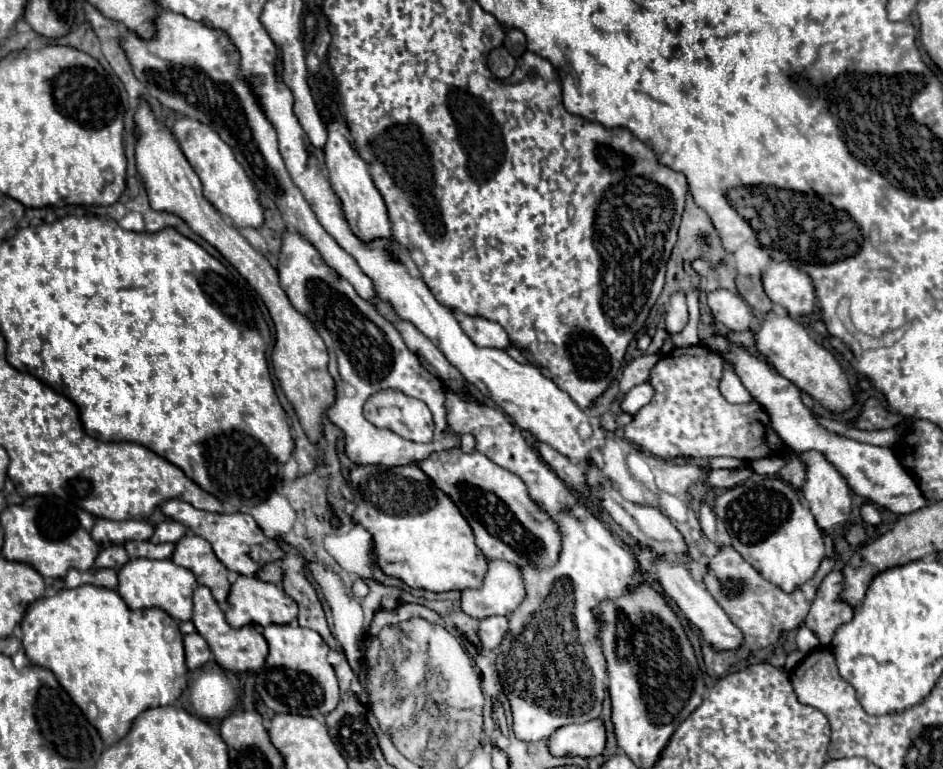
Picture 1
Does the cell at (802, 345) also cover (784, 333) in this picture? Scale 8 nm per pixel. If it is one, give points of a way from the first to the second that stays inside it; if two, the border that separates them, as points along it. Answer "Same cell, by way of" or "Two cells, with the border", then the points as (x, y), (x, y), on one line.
Same cell, by way of (803, 341)

